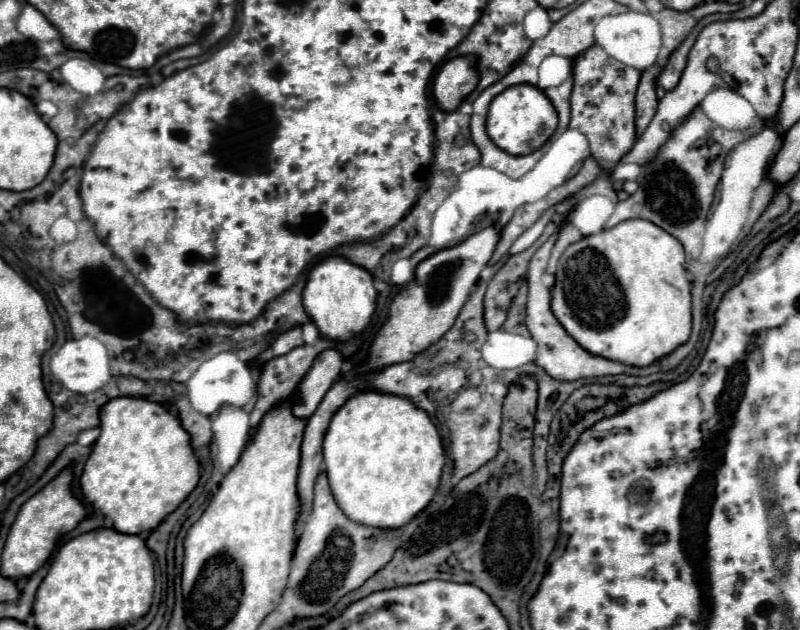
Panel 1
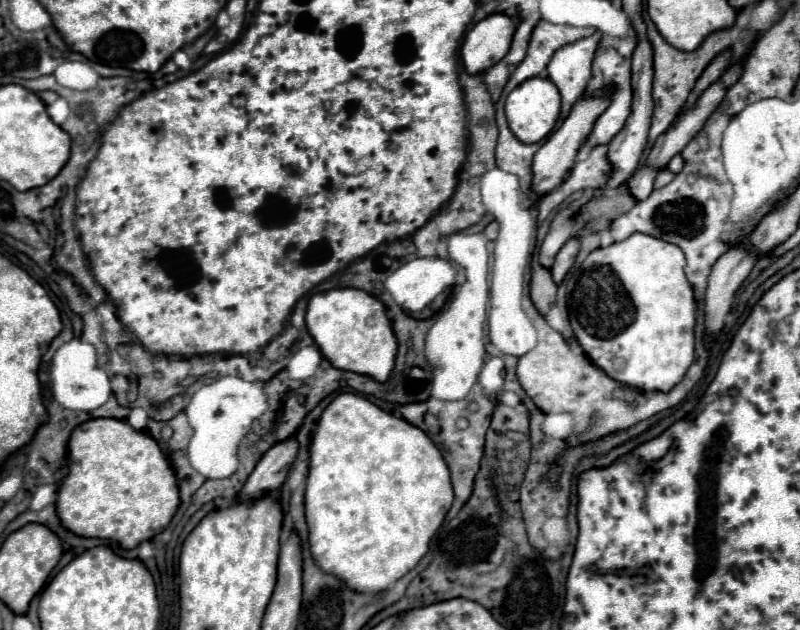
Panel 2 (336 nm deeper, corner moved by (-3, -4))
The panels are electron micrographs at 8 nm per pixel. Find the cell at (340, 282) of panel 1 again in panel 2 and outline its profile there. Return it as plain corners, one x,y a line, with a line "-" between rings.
346,287
312,295
306,309
306,327
322,355
336,369
368,375
376,381
388,379
398,349
396,337
392,333
392,323
386,317
384,305
366,291

